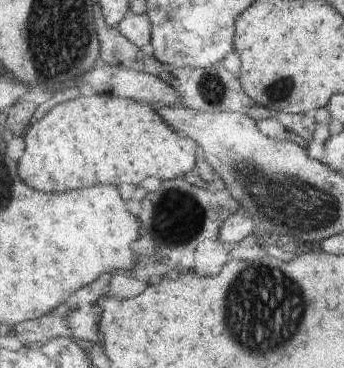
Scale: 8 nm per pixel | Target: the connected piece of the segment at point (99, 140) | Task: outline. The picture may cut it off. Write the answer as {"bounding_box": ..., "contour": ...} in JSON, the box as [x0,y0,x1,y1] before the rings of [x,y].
{"bounding_box":[20,94,201,191],"contour":[[[114,94],[80,97],[62,105],[56,105],[46,117],[30,126],[24,136],[25,152],[20,158],[20,177],[28,185],[40,191],[74,191],[78,187],[92,185],[138,185],[146,177],[155,177],[160,182],[176,179],[178,175],[188,175],[197,167],[197,154],[201,149],[193,139],[182,137],[149,103],[132,98],[116,97]]]}

